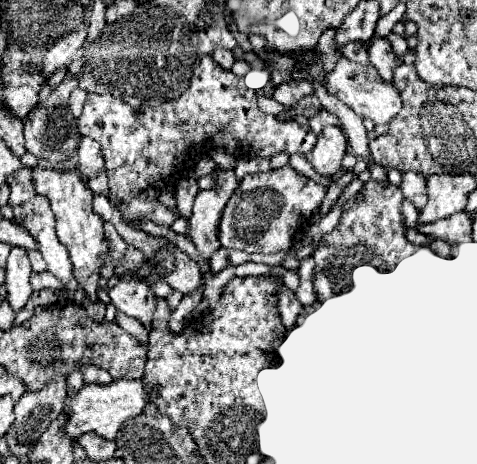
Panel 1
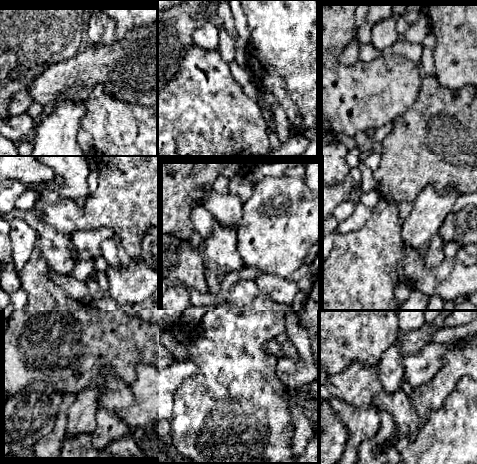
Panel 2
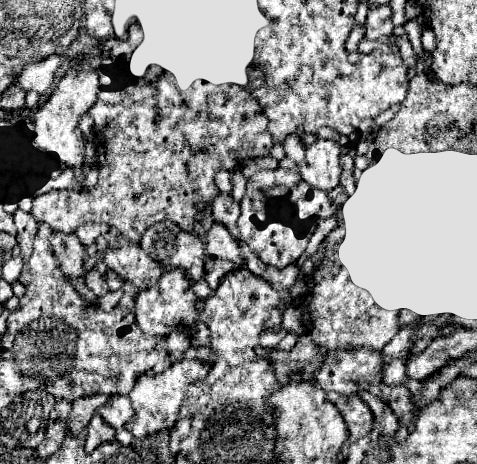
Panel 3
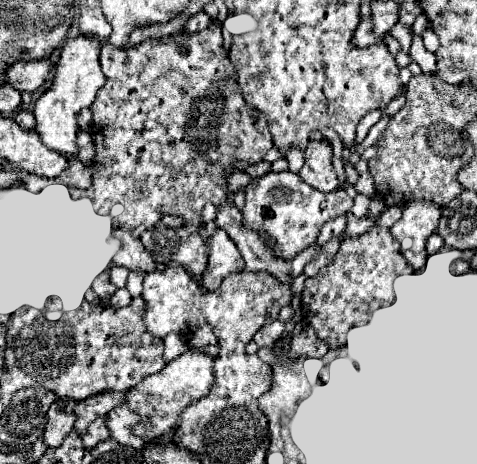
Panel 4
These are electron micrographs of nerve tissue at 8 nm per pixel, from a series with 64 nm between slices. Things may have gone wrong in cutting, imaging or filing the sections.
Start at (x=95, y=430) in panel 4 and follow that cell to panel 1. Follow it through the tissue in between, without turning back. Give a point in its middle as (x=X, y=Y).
(x=99, y=450)

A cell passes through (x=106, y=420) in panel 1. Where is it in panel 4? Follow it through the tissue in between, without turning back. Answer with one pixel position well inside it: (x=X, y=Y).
(x=159, y=400)

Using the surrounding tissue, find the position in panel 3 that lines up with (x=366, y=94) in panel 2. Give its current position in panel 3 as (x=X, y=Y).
(x=361, y=89)

